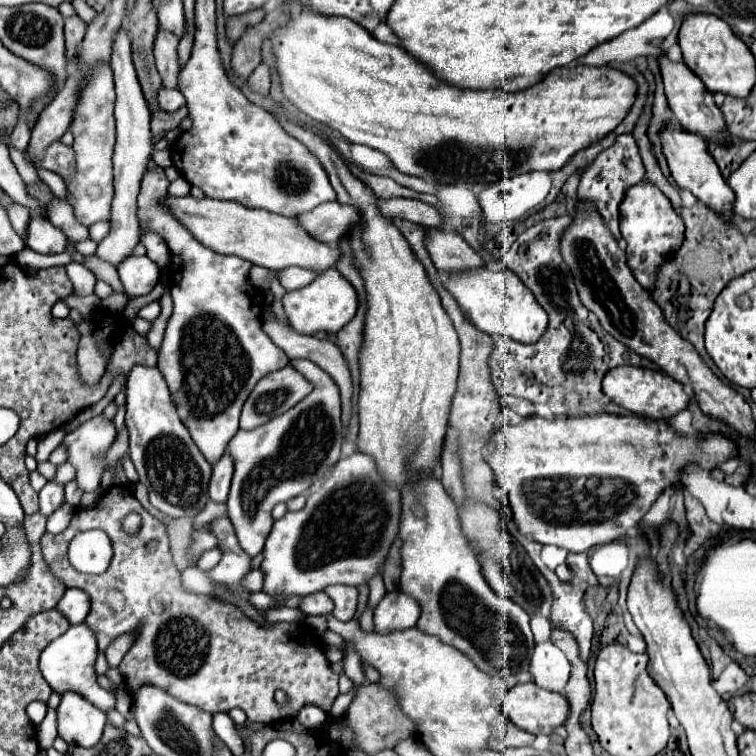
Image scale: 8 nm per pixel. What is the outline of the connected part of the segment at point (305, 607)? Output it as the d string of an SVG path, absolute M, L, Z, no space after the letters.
M314 593L314 595L306 595L302 599L300 609L306 615L328 615L328 613L332 613L334 603L326 593Z

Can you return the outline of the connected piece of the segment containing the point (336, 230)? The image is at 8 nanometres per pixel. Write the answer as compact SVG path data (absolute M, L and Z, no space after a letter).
M336 201L318 205L312 211L300 213L296 217L298 225L304 227L310 237L322 241L326 245L338 245L338 241L360 221L358 209L350 205L340 205Z

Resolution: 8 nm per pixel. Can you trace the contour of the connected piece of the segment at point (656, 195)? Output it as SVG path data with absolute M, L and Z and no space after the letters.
M642 181L642 185L632 185L630 193L626 193L626 201L620 205L620 233L626 239L626 255L628 265L640 285L650 289L654 285L654 273L658 265L680 247L684 239L684 221L674 211L670 199L650 181Z

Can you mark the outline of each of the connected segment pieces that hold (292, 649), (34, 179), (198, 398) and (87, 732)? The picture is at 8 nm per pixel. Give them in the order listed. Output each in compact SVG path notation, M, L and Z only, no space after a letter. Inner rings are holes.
M114 485L94 507L78 509L66 531L42 535L40 549L54 577L66 587L78 587L90 595L92 609L86 623L92 627L100 651L106 651L120 635L136 633L136 641L118 665L130 691L152 683L176 699L206 709L208 713L230 711L238 705L250 723L264 725L296 717L306 705L316 705L330 713L338 697L338 675L330 671L322 639L318 635L314 637L314 631L306 625L260 625L246 617L236 605L210 595L186 593L180 581L182 573L176 569L168 549L166 525L146 513L128 489ZM128 513L142 517L142 527L134 535L122 529L122 521ZM88 529L102 529L112 541L114 555L102 575L78 573L66 557L68 543L77 533ZM276 689L286 691L292 699L292 707L278 707L274 703Z
M8 145L8 149L10 149L10 159L12 159L12 163L16 166L24 183L27 185L38 183L40 178L38 177L37 170L24 159L22 151L14 149L12 145Z
M154 167L148 171L142 179L140 195L138 195L138 221L140 221L140 233L152 231L160 235L170 251L170 267L174 267L176 277L172 277L172 299L174 299L174 311L168 319L164 341L158 353L158 369L162 371L172 401L178 409L178 415L182 417L182 423L188 427L194 443L202 451L202 455L208 459L210 465L218 461L218 457L224 455L224 449L228 441L238 431L238 417L242 411L242 405L246 403L250 391L254 385L268 373L278 371L288 365L288 357L282 349L278 349L270 337L262 331L262 307L264 297L256 291L256 287L248 281L248 273L252 269L252 263L246 259L238 259L232 255L220 255L212 249L200 245L182 225L176 223L176 219L162 209L162 205L150 203L156 197L164 197L170 181L166 181L166 173L162 167Z
M64 693L56 709L58 737L70 747L94 747L106 723L106 715L76 693Z

